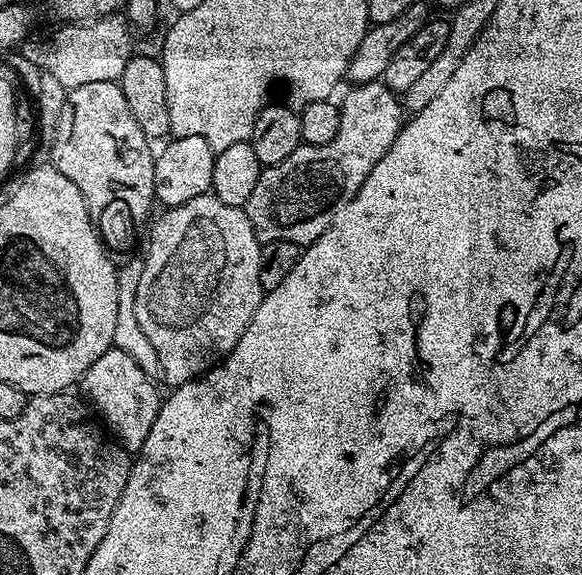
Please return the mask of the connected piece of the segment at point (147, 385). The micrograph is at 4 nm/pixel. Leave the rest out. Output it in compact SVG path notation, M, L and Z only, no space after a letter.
M115 346L108 348L106 354L102 354L102 358L98 358L98 362L90 366L90 370L86 370L82 381L87 403L95 411L96 408L100 411L99 419L106 425L107 431L129 454L140 451L142 442L146 442L150 435L150 426L154 426L154 418L158 418L162 396L161 393L156 393L152 384L155 384L153 377L142 374L138 362L134 362L130 354L122 354L122 350Z

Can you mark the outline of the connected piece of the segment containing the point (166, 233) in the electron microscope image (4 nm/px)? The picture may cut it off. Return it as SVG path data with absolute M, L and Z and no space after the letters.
M209 194L190 198L190 202L182 202L182 206L174 206L161 213L156 225L155 220L151 225L148 253L142 256L144 269L138 281L134 314L138 314L142 334L150 338L150 346L154 346L158 353L162 380L168 383L169 389L173 389L203 376L234 350L266 293L258 282L261 242L254 234L244 208L226 206L226 202Z

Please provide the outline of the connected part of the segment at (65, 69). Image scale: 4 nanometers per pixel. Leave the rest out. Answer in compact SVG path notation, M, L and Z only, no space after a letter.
M127 15L100 16L96 20L65 23L57 30L56 36L41 44L29 43L23 52L36 70L54 74L64 88L71 90L86 86L86 82L119 81L122 70L126 70L126 62L134 55L132 32L134 28Z

